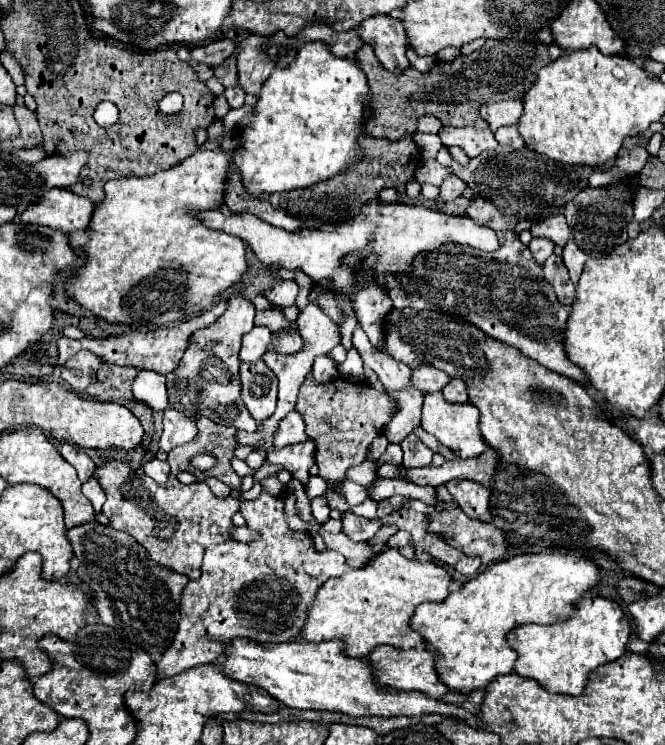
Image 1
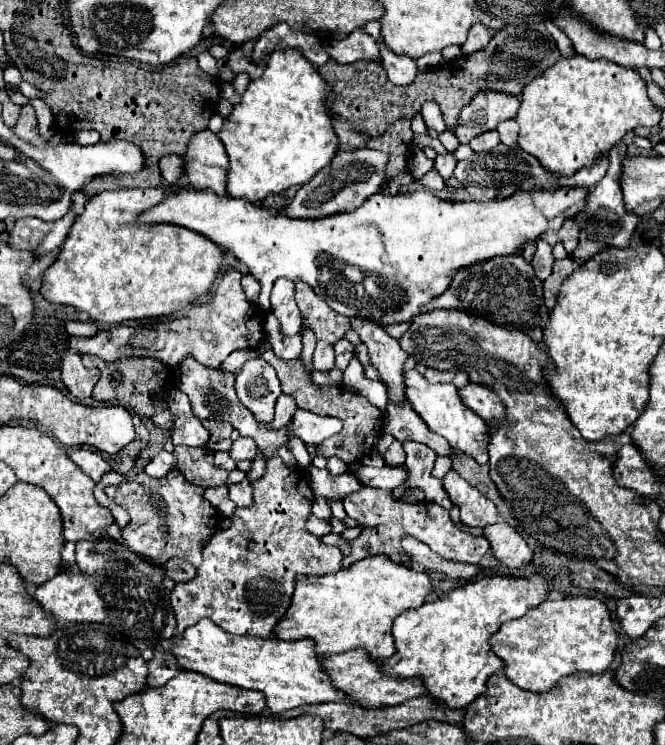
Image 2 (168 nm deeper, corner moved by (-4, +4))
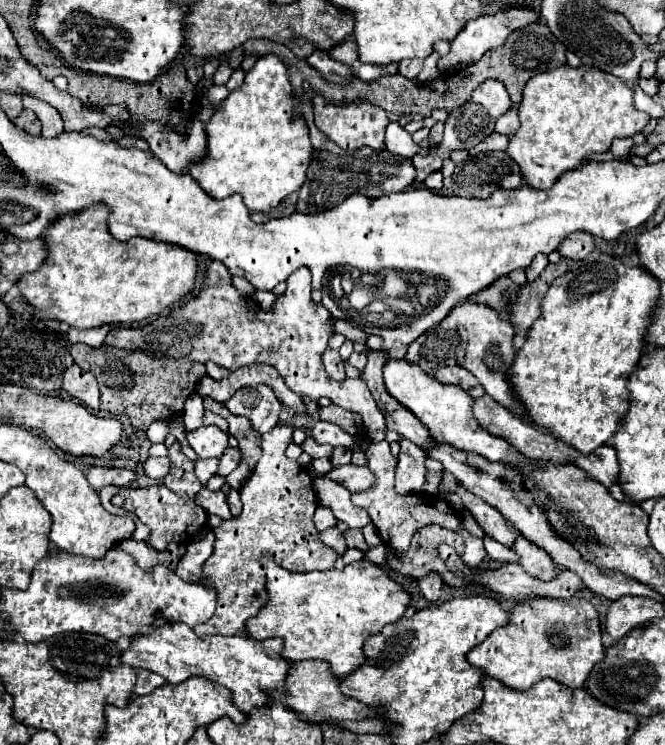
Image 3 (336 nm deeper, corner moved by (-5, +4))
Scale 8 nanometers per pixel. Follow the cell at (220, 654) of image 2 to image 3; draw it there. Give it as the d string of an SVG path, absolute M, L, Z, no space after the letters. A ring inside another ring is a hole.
M165 623L153 629L143 631L139 637L131 639L127 651L121 653L119 661L129 667L153 671L169 685L183 683L189 677L205 677L215 681L231 691L231 701L243 713L249 713L255 707L263 707L269 703L269 689L281 687L285 683L285 675L291 667L289 661L281 659L281 639L265 639L253 641L245 635L237 637L223 637L223 635L195 635L193 629L185 627L183 623Z

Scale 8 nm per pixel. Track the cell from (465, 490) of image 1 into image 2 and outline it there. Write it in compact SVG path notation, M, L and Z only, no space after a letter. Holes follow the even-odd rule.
M450 471L444 479L444 489L452 503L460 507L460 519L470 527L486 527L498 523L496 505L482 495L474 485L462 479L456 471Z

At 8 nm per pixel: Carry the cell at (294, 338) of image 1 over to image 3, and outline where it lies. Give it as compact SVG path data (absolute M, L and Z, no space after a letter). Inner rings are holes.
M326 349L325 355L322 356L322 362L325 371L327 371L327 375L329 375L331 379L343 381L343 379L341 379L341 371L343 371L343 359L339 357L339 353L337 353L337 351L333 351L333 349Z

